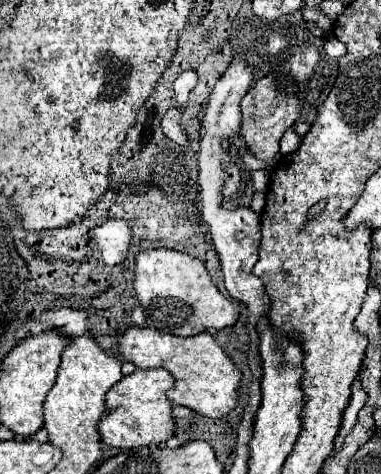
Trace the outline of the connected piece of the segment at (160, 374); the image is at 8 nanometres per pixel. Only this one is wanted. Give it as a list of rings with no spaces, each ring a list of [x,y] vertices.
[[[163,368],[151,370],[135,370],[129,376],[123,376],[109,392],[107,392],[107,408],[109,412],[99,422],[101,440],[107,446],[115,448],[139,448],[149,444],[165,444],[175,434],[173,422],[173,406],[167,398],[167,390],[173,386],[173,376]]]

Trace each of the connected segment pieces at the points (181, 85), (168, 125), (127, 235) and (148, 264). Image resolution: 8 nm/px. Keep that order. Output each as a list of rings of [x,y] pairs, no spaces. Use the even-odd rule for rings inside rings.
[[[187,70],[187,72],[181,72],[173,84],[173,90],[175,90],[175,98],[181,106],[189,106],[189,94],[191,90],[197,86],[197,74],[193,70]]]
[[[173,108],[173,110],[167,110],[165,112],[165,116],[161,120],[161,130],[173,142],[183,144],[183,146],[189,144],[189,136],[187,136],[185,128],[181,126],[181,110],[179,108]]]
[[[107,220],[95,230],[105,264],[123,264],[131,248],[131,226],[127,220]]]
[[[145,250],[135,258],[135,292],[145,310],[147,326],[173,336],[195,336],[233,326],[239,318],[239,304],[225,298],[213,284],[205,264],[177,250]]]

